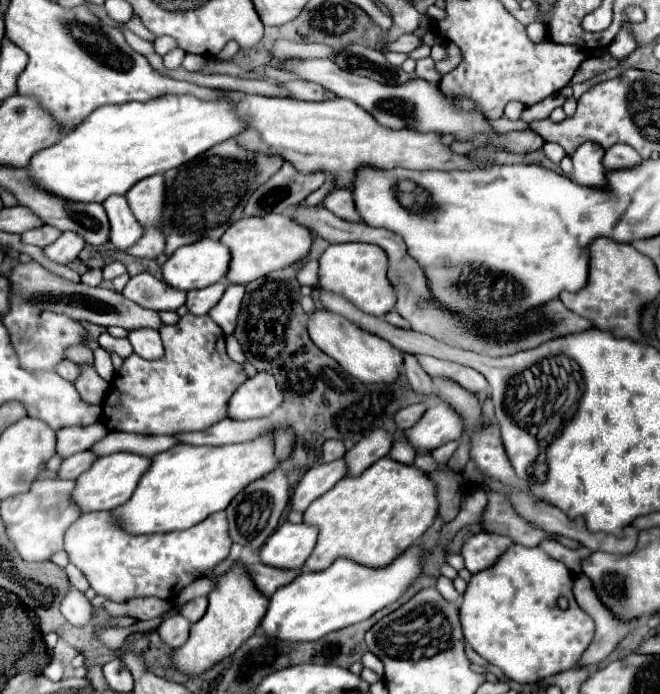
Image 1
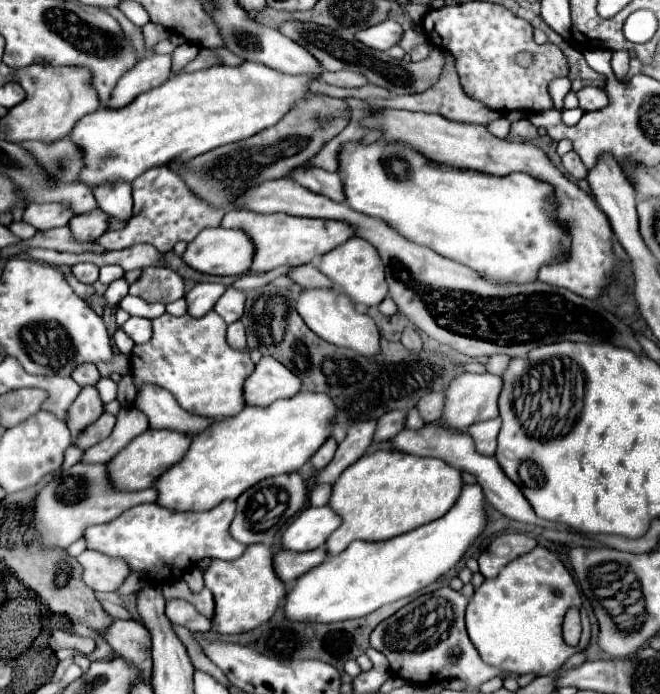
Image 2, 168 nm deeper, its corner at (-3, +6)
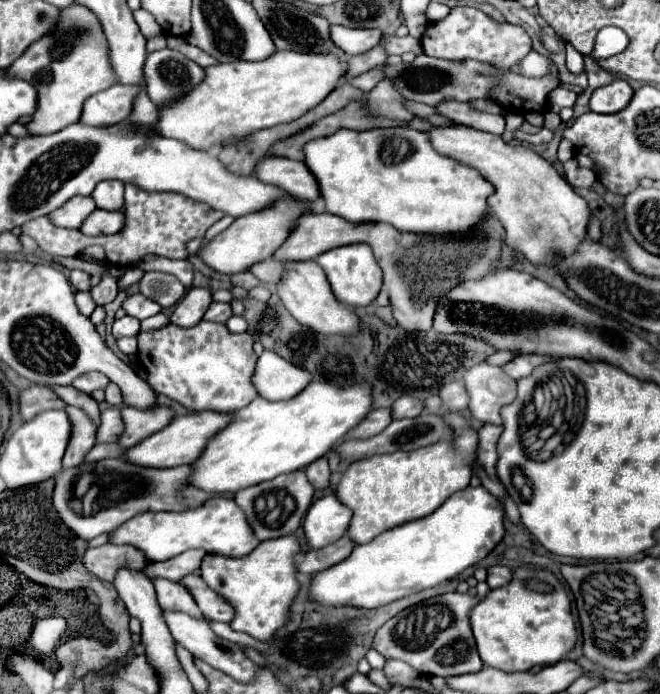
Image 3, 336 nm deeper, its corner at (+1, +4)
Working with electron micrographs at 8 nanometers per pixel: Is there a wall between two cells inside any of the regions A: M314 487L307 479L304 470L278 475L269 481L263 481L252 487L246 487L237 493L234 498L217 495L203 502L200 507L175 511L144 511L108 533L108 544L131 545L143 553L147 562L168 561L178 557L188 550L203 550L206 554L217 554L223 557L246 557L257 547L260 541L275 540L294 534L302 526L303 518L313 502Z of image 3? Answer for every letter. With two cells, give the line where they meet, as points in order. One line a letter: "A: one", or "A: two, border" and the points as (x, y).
A: two, border (234, 498), (234, 502), (242, 510), (251, 533), (259, 541)

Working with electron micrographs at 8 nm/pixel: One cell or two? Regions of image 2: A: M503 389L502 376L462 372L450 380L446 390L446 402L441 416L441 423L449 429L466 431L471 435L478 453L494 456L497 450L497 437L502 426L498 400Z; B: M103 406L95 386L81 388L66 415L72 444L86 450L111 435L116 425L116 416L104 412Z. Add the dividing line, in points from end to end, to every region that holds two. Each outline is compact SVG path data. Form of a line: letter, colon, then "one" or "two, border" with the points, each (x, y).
A: two, border (499, 417), (496, 416), (473, 423), (466, 431)
B: two, border (104, 412), (75, 440), (76, 443)

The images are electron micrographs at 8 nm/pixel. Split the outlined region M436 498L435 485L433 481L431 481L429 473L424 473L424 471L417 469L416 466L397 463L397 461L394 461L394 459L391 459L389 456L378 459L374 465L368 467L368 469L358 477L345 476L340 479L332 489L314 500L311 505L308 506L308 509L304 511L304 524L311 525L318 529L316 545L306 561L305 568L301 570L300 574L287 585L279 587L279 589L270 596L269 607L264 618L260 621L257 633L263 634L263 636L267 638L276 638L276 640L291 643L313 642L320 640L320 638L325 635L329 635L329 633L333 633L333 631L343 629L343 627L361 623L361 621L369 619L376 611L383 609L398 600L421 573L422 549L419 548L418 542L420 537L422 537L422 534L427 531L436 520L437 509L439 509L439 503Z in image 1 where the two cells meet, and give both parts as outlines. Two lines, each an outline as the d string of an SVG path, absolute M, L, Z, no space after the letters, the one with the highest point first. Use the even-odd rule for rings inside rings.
M389 456L378 459L358 477L343 477L304 511L304 524L318 529L316 545L304 569L314 572L324 571L333 561L341 558L349 559L369 569L383 569L414 544L418 544L422 534L435 522L439 509L436 498L435 485L429 473L424 473L416 466L397 463Z
M414 544L405 553L399 555L396 560L392 560L383 569L369 569L349 559L336 559L332 565L324 571L301 570L287 585L279 587L269 598L269 607L261 619L257 628L257 633L263 634L267 638L276 638L285 642L313 642L333 631L349 627L356 623L361 623L369 619L376 611L391 605L409 589L409 586L419 577L421 573L421 552L418 544Z

